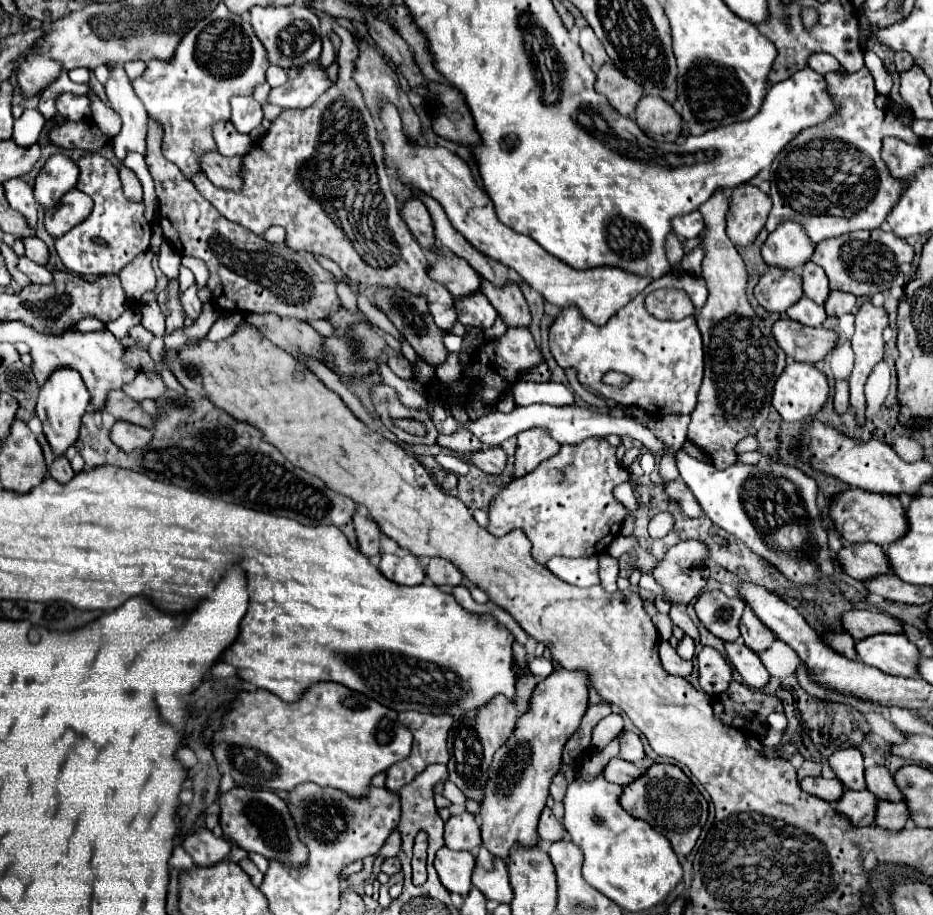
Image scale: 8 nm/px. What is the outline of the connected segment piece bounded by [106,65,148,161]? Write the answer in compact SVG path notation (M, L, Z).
M122 65L110 67L110 79L106 81L106 95L110 107L122 119L122 129L112 139L112 147L118 161L124 161L130 151L146 155L148 113L142 107L142 101L134 95L134 89L130 87L130 81Z

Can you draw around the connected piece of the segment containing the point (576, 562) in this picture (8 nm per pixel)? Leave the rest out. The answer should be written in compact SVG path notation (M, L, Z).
M554 557L546 563L546 567L558 575L562 581L572 583L576 587L590 587L598 583L598 559L568 559L568 557Z

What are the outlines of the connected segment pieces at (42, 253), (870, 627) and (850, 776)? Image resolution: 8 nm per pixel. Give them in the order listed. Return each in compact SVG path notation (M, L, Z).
M26 237L24 239L24 247L26 247L26 257L36 261L38 265L46 265L50 259L50 251L46 247L46 243L38 237Z
M846 611L846 615L842 615L842 627L854 637L854 641L876 633L902 633L902 627L890 615L872 611Z
M854 747L850 749L842 749L842 751L834 751L830 757L830 765L836 773L836 777L854 791L862 791L866 789L866 781L864 781L864 763L862 763L862 753Z

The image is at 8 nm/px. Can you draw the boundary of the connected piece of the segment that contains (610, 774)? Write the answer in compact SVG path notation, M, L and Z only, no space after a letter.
M614 757L608 761L608 765L604 767L602 771L604 779L610 781L610 783L618 783L618 785L628 785L630 781L634 781L636 777L642 775L642 771L630 763L630 761L624 761L620 757Z

